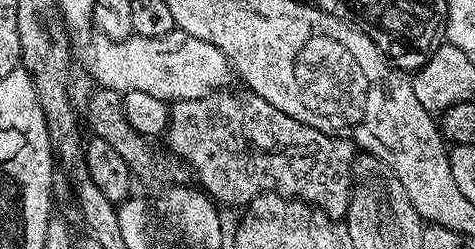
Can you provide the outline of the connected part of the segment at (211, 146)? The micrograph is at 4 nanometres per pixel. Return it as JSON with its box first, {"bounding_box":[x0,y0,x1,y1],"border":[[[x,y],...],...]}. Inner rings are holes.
{"bounding_box":[164,90,355,220],"border":[[[219,90],[204,98],[176,100],[169,105],[170,121],[166,124],[164,141],[184,163],[190,164],[192,171],[198,172],[202,168],[201,191],[219,205],[249,205],[257,196],[274,192],[277,196],[289,196],[312,204],[333,220],[342,220],[350,205],[355,145],[312,126],[304,126],[304,122],[296,122],[296,118],[288,118],[284,110],[276,110],[276,106],[264,102],[264,98],[249,90],[243,93],[243,96],[233,96],[230,90]]]}

